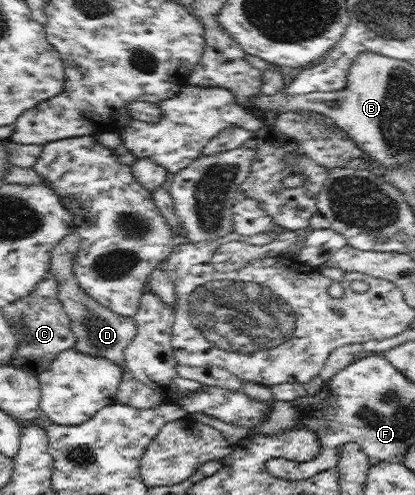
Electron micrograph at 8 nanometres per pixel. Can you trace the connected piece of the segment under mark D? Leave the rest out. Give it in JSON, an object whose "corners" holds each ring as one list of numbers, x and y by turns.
{"corners":[[75,231,68,233,64,239,58,243,51,253,51,266,48,274,56,279,58,283,58,296,62,307,70,318,72,332,77,338,75,348,87,355,104,357,115,362,120,368,124,368,125,350,137,335,137,325,132,317,120,316,110,312,108,308,102,307,102,304,92,298,86,291,80,288,74,270,72,270,72,261,79,248,79,234]]}

